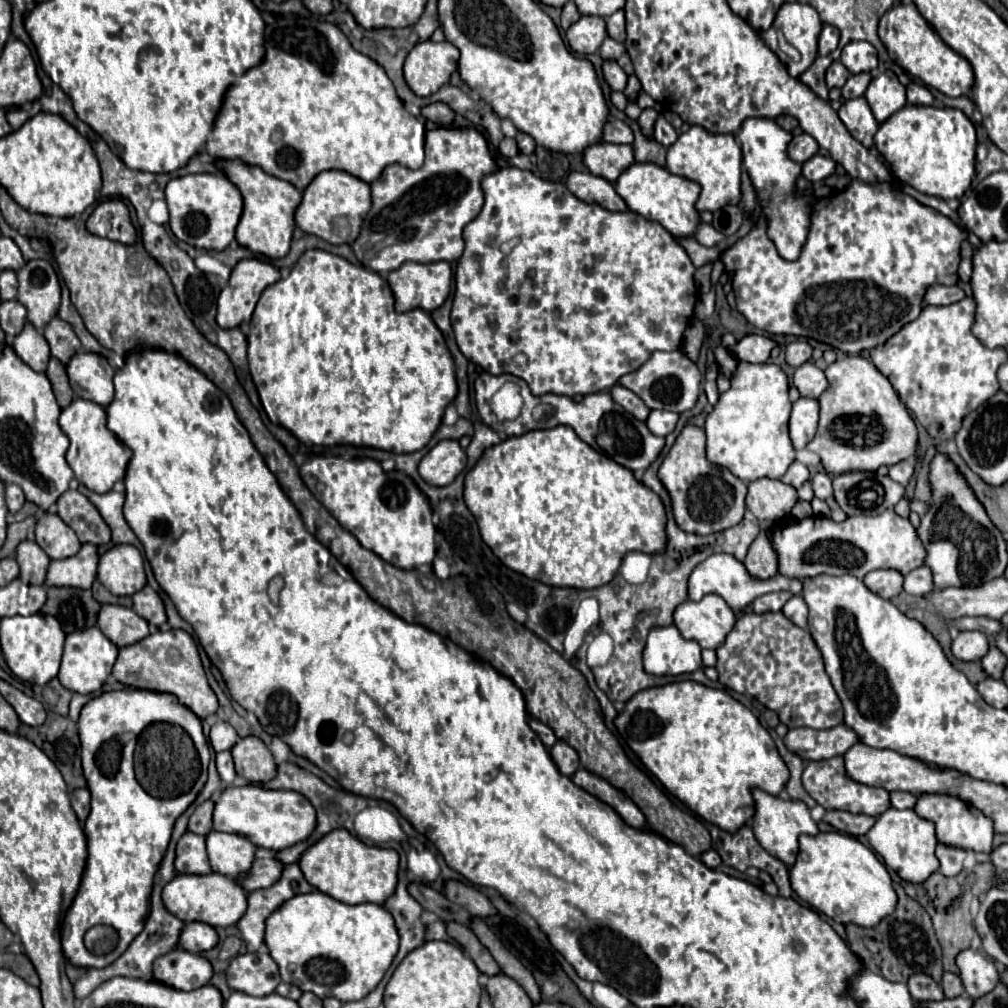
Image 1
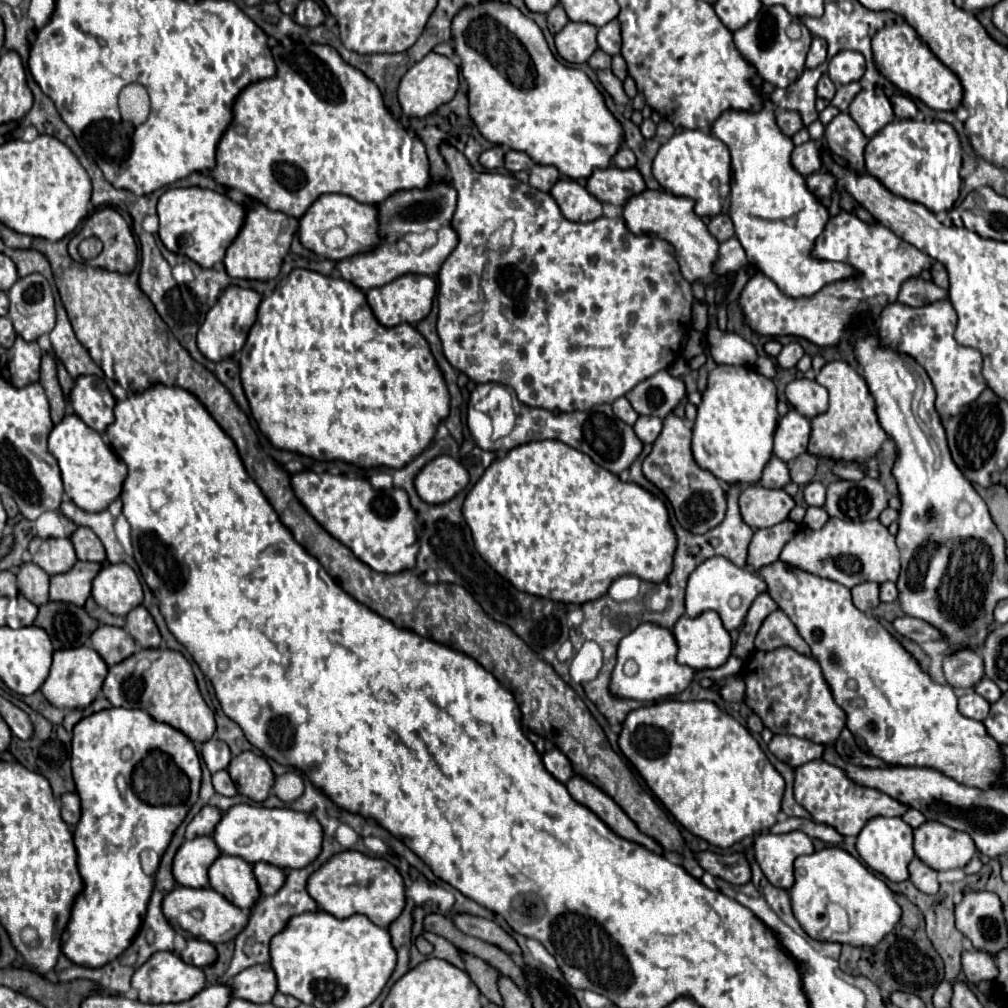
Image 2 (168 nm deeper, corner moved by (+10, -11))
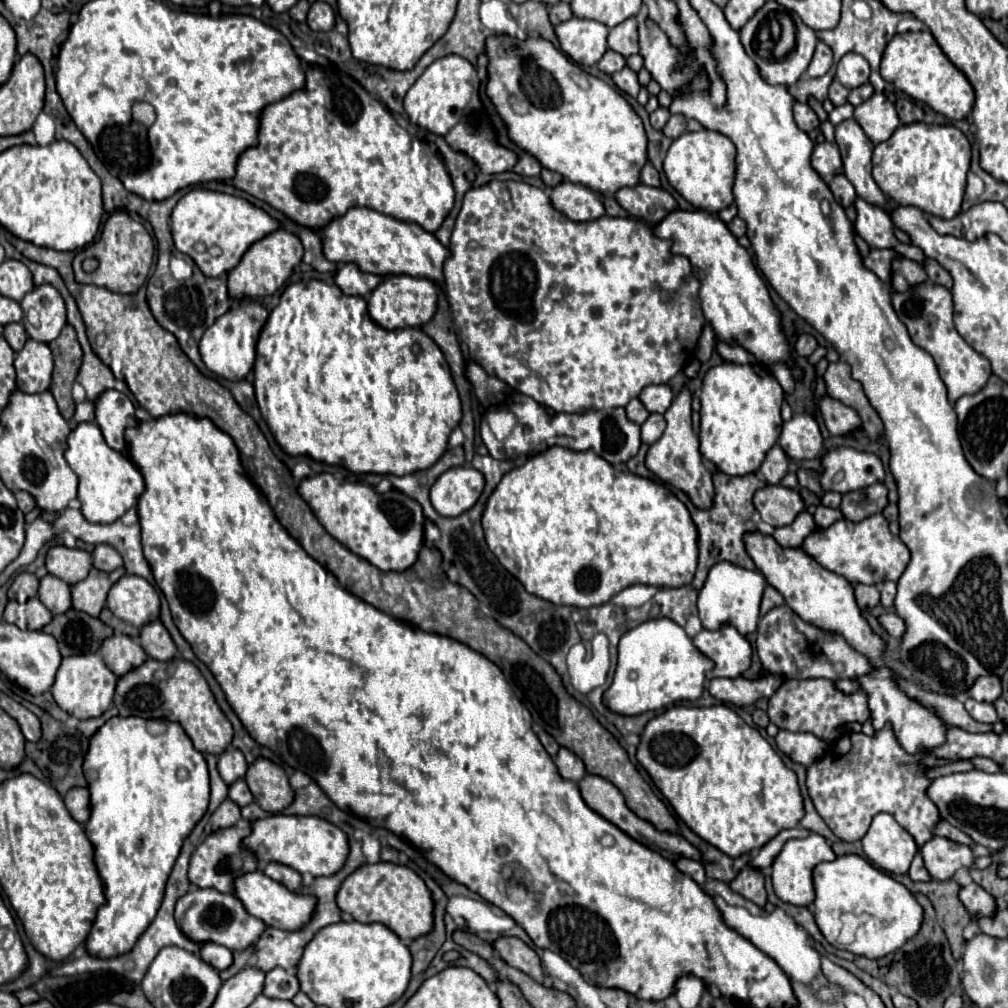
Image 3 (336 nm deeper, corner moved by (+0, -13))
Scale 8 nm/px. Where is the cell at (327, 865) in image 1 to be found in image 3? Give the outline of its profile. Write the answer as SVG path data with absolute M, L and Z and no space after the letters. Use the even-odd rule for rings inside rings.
M392 862L362 864L354 870L340 886L336 894L336 904L342 912L350 914L354 920L370 924L380 922L398 934L404 942L410 942L422 932L430 932L432 924L432 898L424 880L410 868Z

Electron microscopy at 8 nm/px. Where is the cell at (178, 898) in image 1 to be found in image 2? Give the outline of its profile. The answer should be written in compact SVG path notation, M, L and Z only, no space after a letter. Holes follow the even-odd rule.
M176 886L162 902L164 916L168 922L176 928L182 930L188 938L198 938L206 940L210 944L222 944L228 940L234 940L240 930L244 930L244 922L248 922L248 912L232 906L224 896L220 896L212 888L186 888L186 886ZM196 910L202 910L202 918L196 918Z

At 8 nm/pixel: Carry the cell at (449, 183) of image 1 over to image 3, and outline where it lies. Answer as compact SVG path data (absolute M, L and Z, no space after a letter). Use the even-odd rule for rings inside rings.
M342 264L336 272L336 284L342 288L342 292L352 296L364 296L368 298L372 290L384 280L384 276L362 272L356 264Z

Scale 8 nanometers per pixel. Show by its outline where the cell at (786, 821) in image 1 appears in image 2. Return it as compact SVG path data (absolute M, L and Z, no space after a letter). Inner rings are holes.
M788 832L788 834L758 834L754 836L754 854L756 862L760 864L764 876L770 880L772 886L790 890L794 884L794 860L802 854L812 854L814 844L804 832Z

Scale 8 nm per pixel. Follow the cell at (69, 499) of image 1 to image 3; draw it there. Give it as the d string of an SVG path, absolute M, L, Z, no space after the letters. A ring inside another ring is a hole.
M98 544L92 552L92 560L94 560L94 568L104 572L112 572L118 566L122 566L122 556L110 544Z

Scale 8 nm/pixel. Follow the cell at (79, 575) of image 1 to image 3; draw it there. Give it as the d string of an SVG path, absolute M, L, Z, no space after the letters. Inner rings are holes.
M92 568L84 580L72 586L72 608L82 610L90 616L98 616L106 604L106 594L110 586L124 574L126 574L124 568L116 568L112 572Z

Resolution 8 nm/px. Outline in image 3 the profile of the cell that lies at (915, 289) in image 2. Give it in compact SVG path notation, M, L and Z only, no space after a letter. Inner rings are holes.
M900 258L894 262L894 274L892 274L892 288L896 292L906 292L912 286L918 286L926 282L928 276L924 268L908 258Z

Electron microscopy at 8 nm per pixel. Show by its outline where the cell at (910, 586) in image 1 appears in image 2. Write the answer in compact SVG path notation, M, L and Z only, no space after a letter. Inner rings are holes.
M894 582L880 584L880 600L882 602L894 602L898 598L898 588Z

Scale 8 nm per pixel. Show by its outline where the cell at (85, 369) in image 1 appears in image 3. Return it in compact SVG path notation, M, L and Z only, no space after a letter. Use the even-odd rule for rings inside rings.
M104 390L96 402L96 424L100 426L106 442L110 448L122 452L126 448L124 442L124 430L128 426L136 426L136 414L134 404L130 398L118 390Z

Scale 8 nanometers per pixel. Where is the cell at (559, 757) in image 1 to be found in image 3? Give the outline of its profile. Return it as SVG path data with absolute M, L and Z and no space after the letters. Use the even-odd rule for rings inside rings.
M560 748L558 756L554 758L554 764L556 764L556 768L558 768L558 774L560 774L564 780L570 780L570 782L578 782L578 780L582 780L584 774L586 774L582 760L580 760L576 754L572 754L570 750L566 750L566 748Z

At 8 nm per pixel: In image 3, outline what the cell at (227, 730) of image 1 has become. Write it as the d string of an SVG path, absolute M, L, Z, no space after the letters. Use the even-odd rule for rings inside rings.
M228 746L220 756L218 756L218 772L222 776L222 780L226 780L226 784L232 784L238 778L244 778L248 770L248 764L244 760L244 754L234 748Z

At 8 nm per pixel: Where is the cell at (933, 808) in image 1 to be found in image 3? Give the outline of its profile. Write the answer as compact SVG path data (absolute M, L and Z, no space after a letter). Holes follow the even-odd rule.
M942 836L930 838L920 848L920 854L930 876L936 880L950 880L960 868L972 868L976 860L970 846L946 840Z

